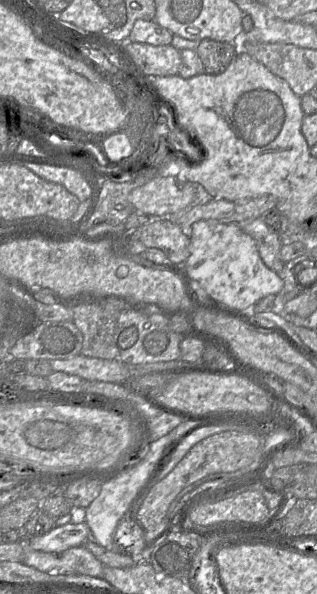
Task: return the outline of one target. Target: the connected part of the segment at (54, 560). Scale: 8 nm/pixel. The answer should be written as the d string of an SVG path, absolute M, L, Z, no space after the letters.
M82 545L70 547L62 552L28 550L22 562L51 575L103 578L104 565Z

